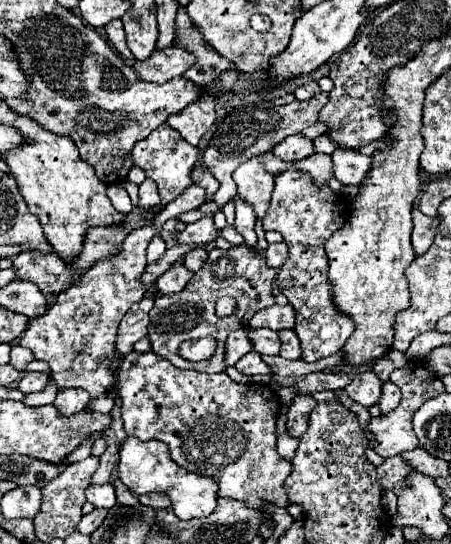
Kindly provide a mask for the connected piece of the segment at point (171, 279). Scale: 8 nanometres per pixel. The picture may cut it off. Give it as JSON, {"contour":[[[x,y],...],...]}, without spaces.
{"contour":[[[173,264],[163,276],[156,280],[156,288],[159,288],[161,294],[175,294],[185,288],[185,284],[191,280],[193,272],[187,272],[183,264]]]}

